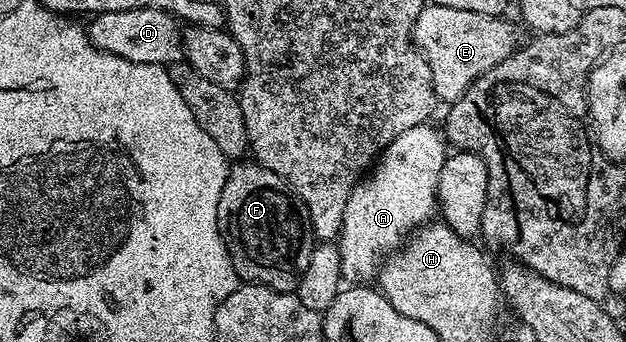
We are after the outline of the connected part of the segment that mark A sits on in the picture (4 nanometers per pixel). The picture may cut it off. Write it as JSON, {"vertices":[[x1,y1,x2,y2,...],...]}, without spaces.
{"vertices":[[431,124,401,132,381,151,373,169,355,185,345,204,337,245,341,272,348,283,370,283,378,275,385,256,394,254,408,235,436,217,439,177,448,153,444,135,440,131,438,134]]}

